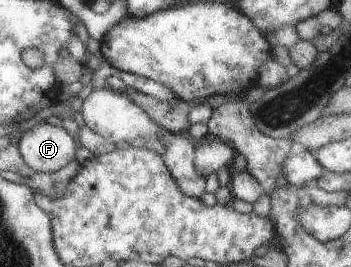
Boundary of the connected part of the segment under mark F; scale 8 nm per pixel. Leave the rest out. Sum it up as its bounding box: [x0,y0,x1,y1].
[17,123,80,173]

